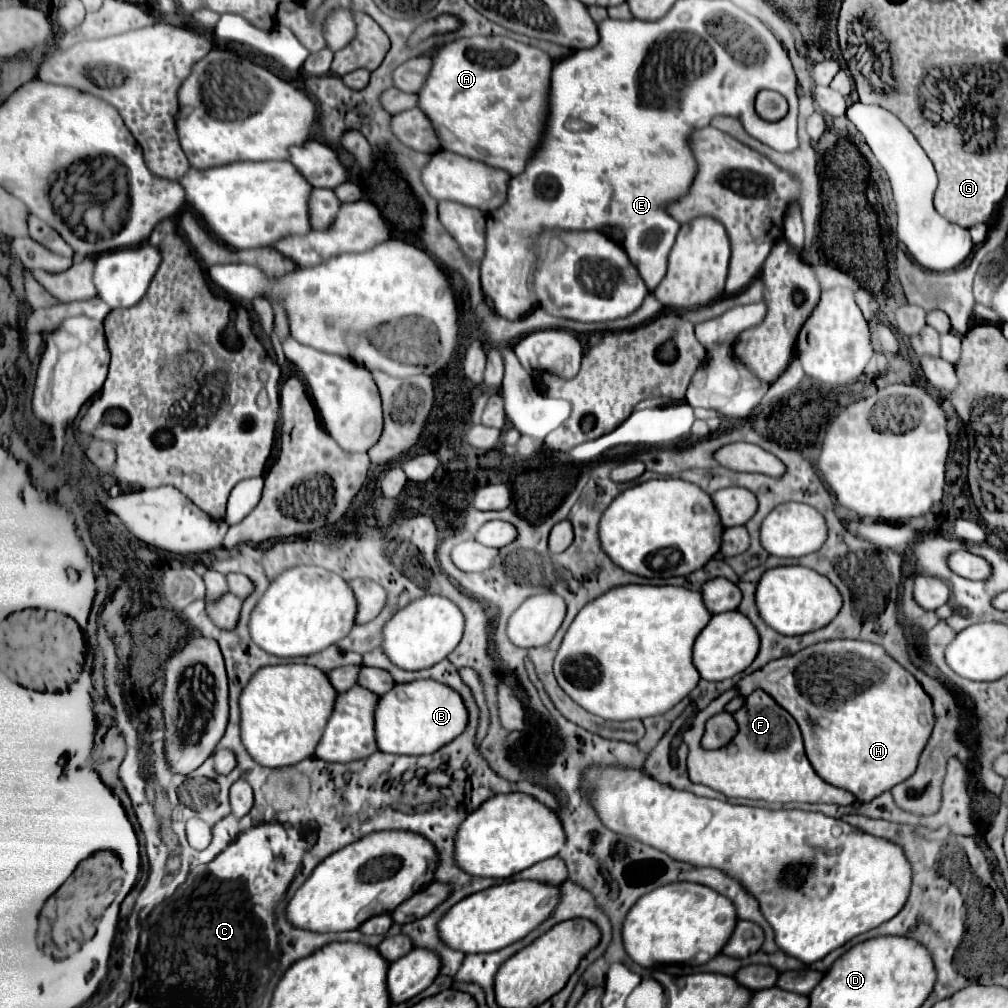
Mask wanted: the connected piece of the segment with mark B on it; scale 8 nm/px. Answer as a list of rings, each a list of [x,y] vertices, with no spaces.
[[[415,680],[409,684],[397,684],[393,692],[387,692],[379,698],[375,710],[375,730],[377,746],[381,752],[389,754],[407,754],[423,756],[437,752],[439,748],[453,742],[467,728],[467,708],[453,688],[433,682],[433,680]]]

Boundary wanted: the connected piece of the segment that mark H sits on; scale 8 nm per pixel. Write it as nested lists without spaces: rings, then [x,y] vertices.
[[[829,640],[813,644],[777,662],[783,660],[785,664],[781,664],[781,668],[775,668],[773,660],[761,670],[745,676],[737,688],[741,696],[749,696],[757,688],[769,692],[777,704],[781,704],[797,720],[803,732],[807,758],[825,782],[851,792],[857,802],[869,802],[913,776],[919,756],[933,732],[935,714],[931,698],[925,694],[915,676],[895,662],[883,646],[859,640]]]

